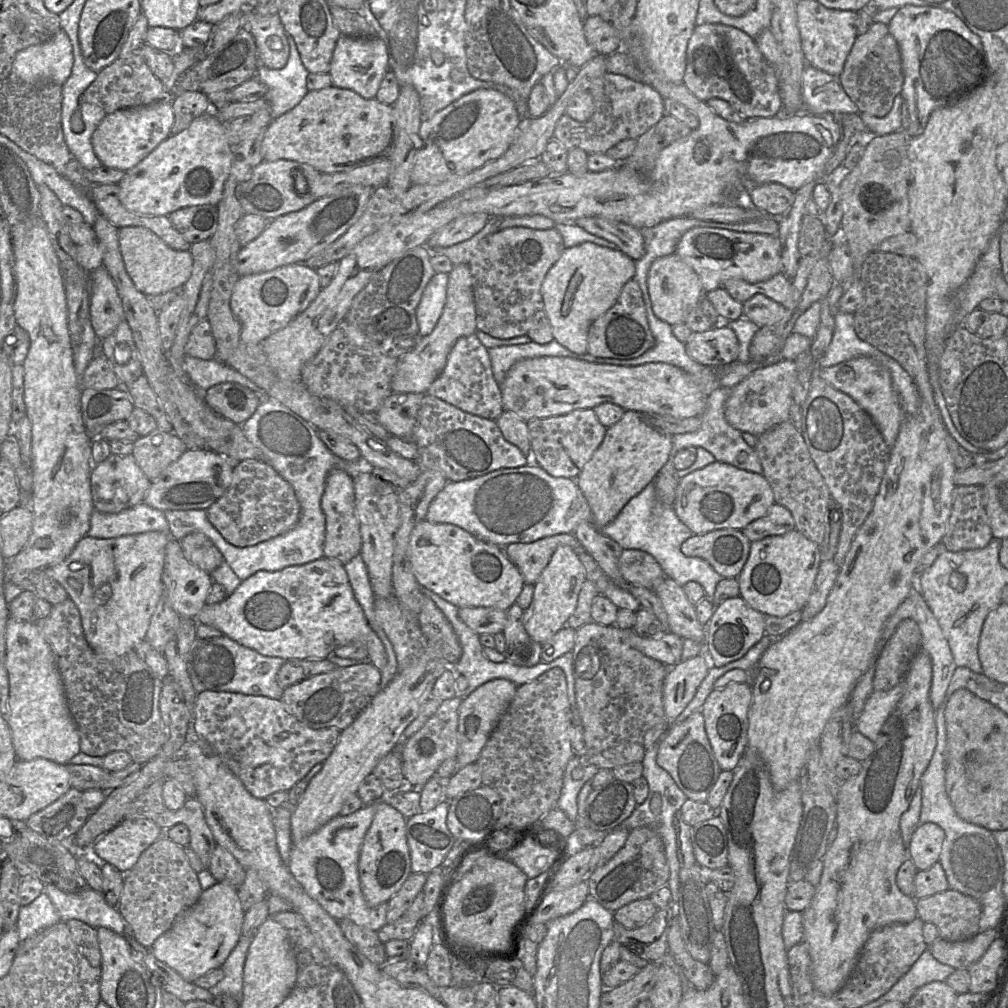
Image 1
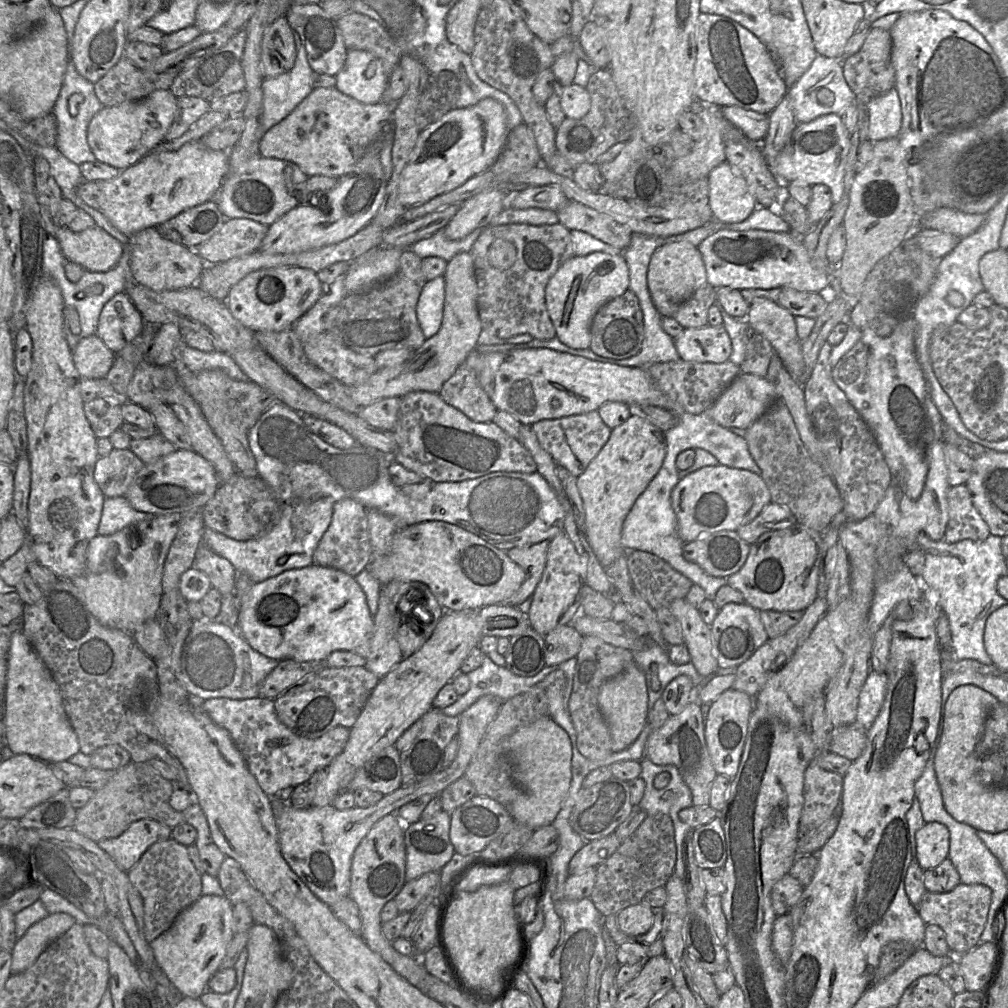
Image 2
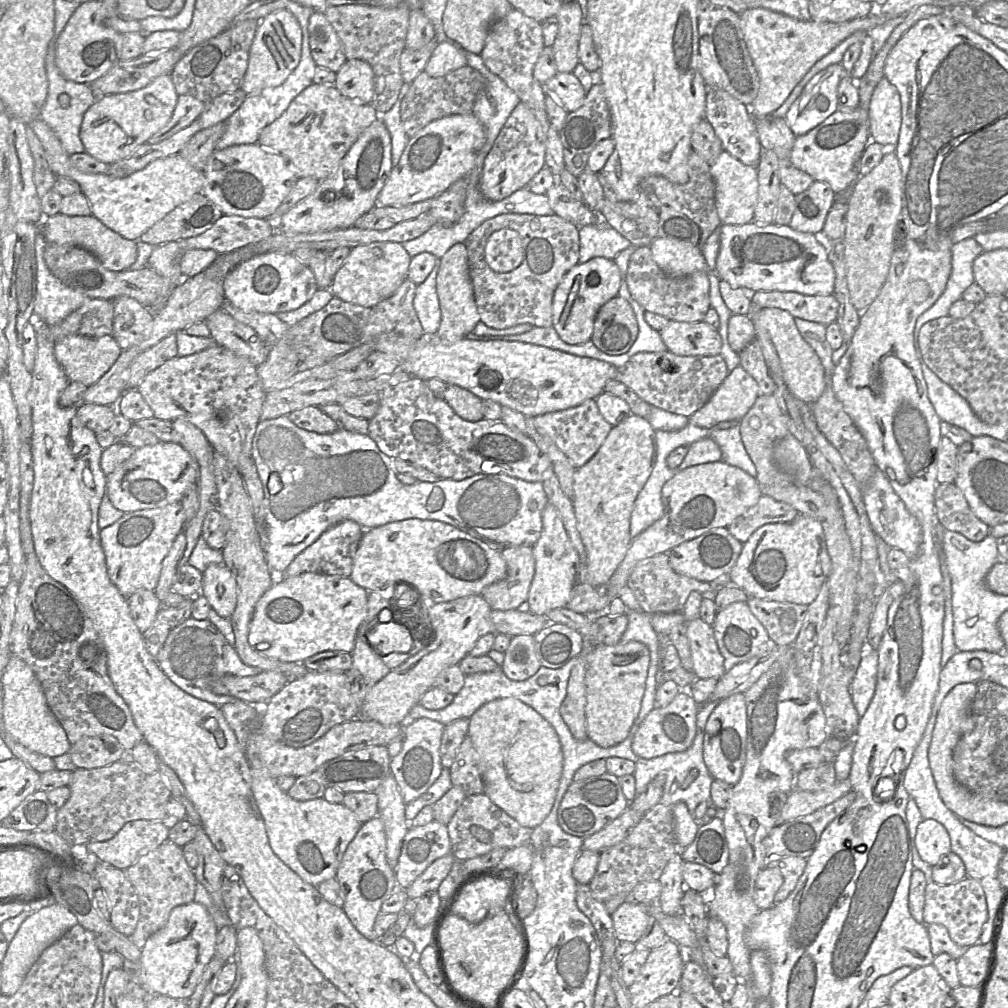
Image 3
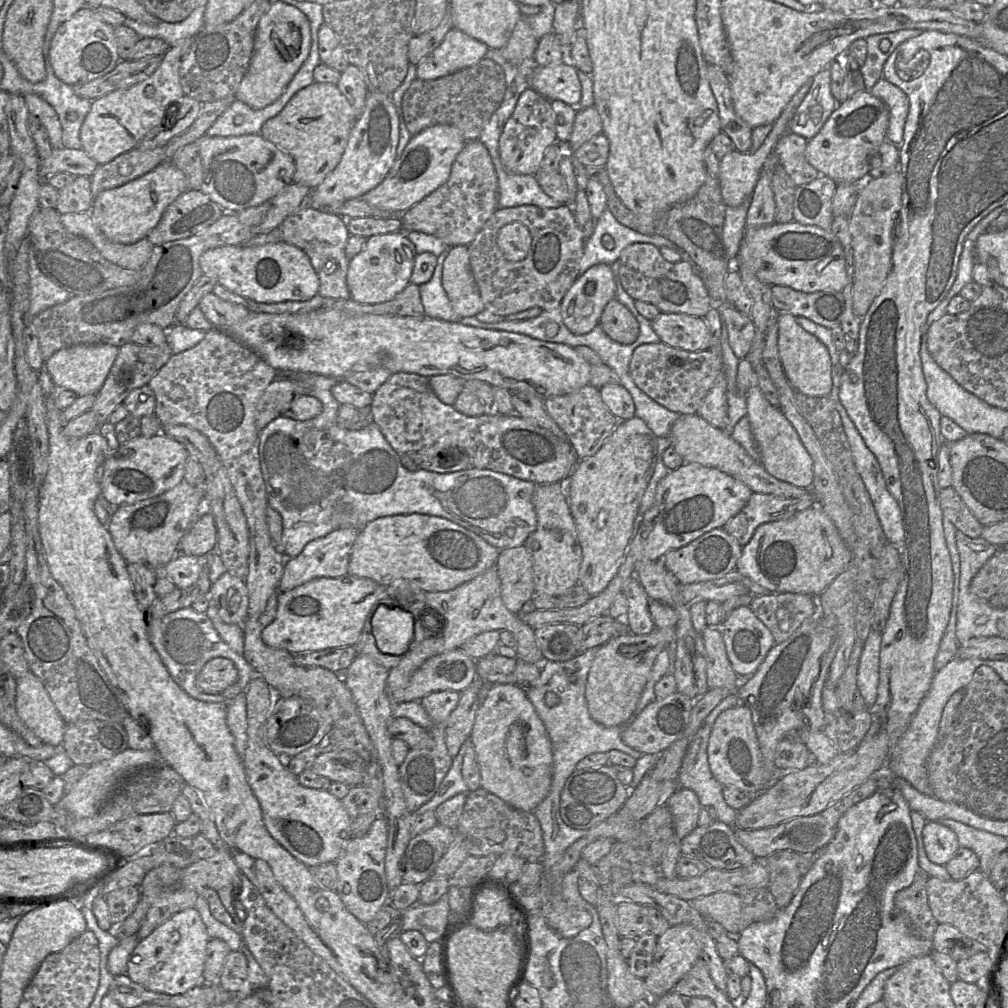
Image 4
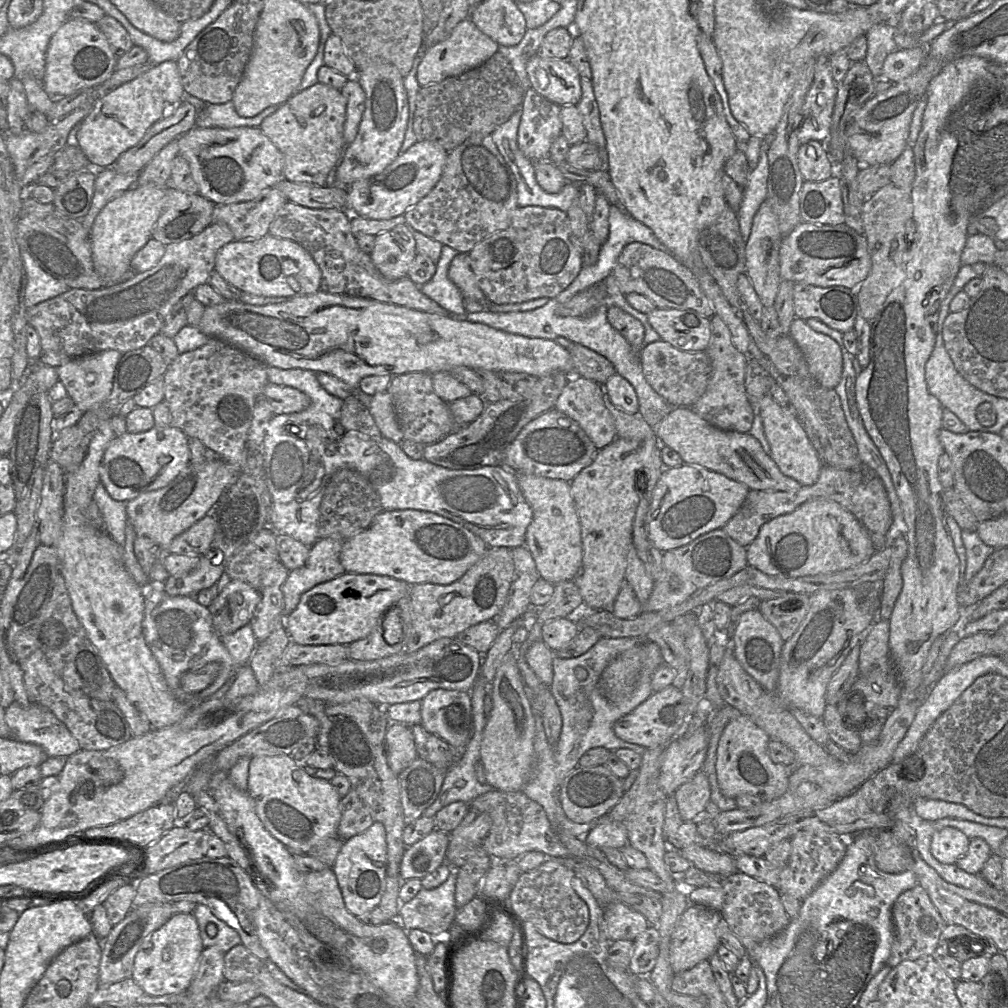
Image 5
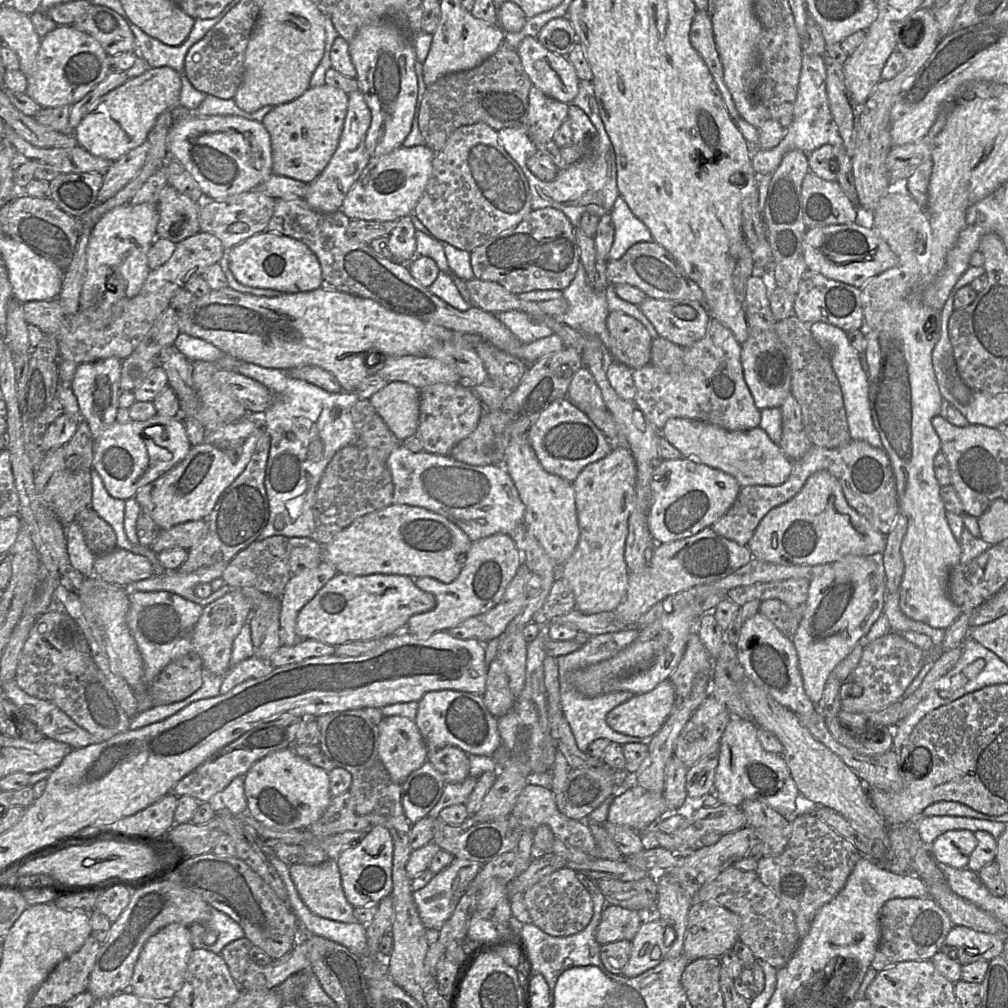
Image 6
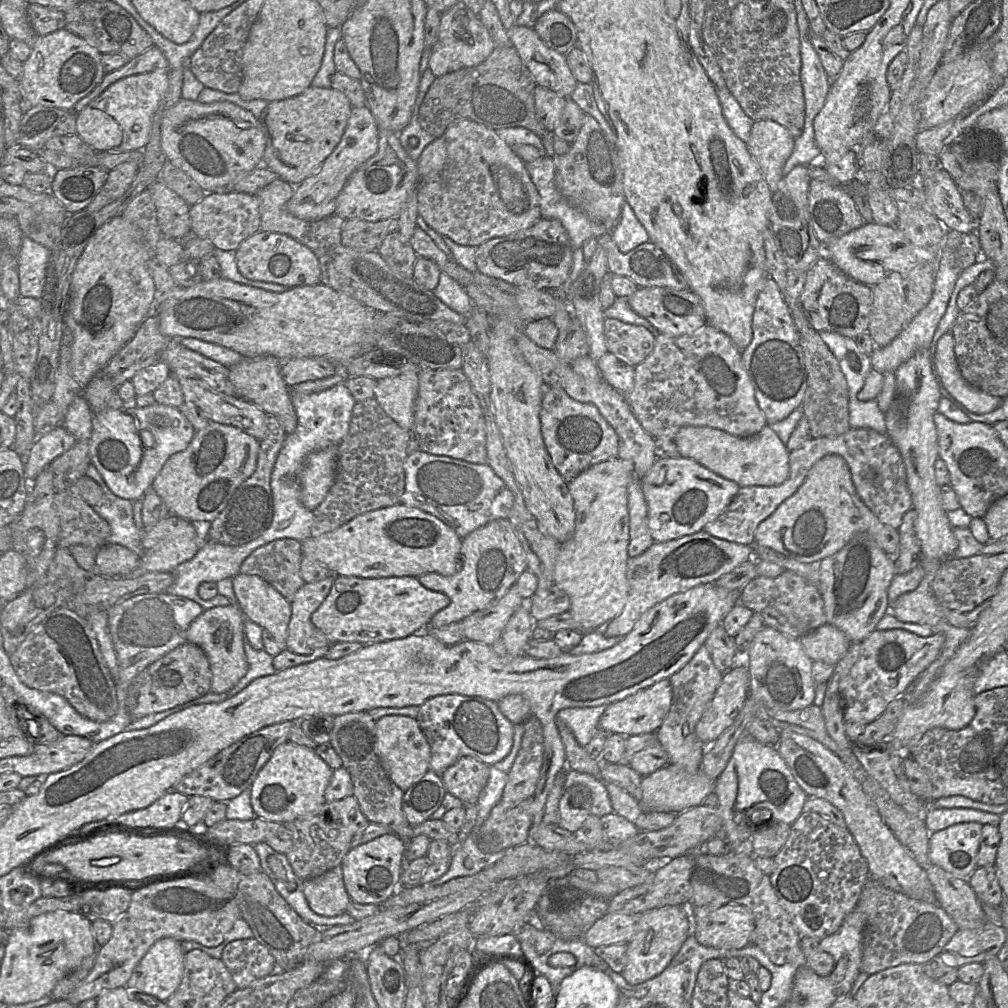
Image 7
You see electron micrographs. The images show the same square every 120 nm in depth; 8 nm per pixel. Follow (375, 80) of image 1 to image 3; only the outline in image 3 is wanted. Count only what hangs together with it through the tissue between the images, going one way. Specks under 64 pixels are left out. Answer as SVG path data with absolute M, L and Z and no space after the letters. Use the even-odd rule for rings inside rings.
M347 60L336 74L335 87L352 101L370 104L374 97L372 67L364 60Z

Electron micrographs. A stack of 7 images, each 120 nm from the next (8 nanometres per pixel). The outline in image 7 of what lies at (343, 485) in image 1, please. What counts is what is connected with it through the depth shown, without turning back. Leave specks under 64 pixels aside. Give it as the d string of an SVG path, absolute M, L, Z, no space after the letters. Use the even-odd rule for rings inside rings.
M335 575L324 580L305 583L296 593L291 604L291 619L285 647L299 655L311 654L321 647L331 646L327 636L311 622L312 614L321 606L329 595Z

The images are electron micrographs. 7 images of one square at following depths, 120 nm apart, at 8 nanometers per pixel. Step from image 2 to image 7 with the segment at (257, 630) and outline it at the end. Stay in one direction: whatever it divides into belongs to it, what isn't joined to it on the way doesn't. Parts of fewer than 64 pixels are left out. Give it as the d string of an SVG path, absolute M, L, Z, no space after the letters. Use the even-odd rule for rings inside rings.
M335 576L331 591L321 606L312 614L311 622L322 631L332 644L358 642L371 645L408 637L427 631L433 616L447 607L447 595L425 588L417 577L359 578Z

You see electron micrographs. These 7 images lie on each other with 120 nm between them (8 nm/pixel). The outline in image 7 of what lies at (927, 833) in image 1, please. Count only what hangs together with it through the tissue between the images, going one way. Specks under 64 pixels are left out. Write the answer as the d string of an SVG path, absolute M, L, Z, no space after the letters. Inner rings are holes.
M964 822L930 833L931 862L957 878L967 879L977 868L982 826L977 822Z

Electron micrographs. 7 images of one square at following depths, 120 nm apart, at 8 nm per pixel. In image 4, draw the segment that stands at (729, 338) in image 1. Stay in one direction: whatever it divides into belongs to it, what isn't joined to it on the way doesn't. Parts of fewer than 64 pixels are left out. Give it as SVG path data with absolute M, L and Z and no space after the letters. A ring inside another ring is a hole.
M660 312L651 325L667 345L693 352L711 348L711 331L704 318Z

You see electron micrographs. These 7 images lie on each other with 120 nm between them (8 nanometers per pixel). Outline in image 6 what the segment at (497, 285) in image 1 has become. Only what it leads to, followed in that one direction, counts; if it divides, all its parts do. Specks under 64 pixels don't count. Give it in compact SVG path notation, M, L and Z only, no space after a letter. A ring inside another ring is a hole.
M546 207L531 210L518 225L473 249L470 263L474 278L498 283L519 295L534 290L563 291L581 262L573 225L562 211Z

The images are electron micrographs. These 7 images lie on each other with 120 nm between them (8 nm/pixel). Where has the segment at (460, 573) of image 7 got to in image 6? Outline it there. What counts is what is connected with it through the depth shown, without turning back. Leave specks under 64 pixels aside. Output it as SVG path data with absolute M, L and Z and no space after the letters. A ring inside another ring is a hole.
M494 534L473 541L462 559L460 574L453 582L445 584L430 577L414 579L419 589L435 596L436 606L431 611L411 616L407 631L420 639L426 639L435 632L448 631L470 617L484 614L500 602L507 585L522 563L522 553L511 535Z

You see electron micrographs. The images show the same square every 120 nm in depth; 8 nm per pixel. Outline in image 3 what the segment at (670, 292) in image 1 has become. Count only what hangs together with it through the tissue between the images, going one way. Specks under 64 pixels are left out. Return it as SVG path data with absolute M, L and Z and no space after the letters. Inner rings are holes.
M659 238L650 245L654 262L666 274L684 277L695 271L707 271L702 250L689 242Z

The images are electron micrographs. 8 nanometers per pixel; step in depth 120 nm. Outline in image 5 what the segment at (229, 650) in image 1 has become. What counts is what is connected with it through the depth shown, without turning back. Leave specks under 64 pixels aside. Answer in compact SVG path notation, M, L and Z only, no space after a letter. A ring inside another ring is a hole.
M150 582L141 587L144 596L142 629L144 639L158 661L170 691L177 699L189 706L207 699L224 697L232 684L230 678L240 666L236 666L230 653L215 633L208 607L202 606L192 597L170 596L164 591L164 586L165 582ZM210 662L217 662L220 665L216 679L199 693L184 692L180 686L182 675Z

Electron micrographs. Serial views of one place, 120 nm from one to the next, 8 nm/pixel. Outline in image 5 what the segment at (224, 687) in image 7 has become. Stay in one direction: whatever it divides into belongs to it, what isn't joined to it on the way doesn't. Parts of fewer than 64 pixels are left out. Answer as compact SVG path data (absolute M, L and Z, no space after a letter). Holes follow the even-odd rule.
M231 580L208 606L215 633L222 637L248 625L259 600L258 591L249 584Z

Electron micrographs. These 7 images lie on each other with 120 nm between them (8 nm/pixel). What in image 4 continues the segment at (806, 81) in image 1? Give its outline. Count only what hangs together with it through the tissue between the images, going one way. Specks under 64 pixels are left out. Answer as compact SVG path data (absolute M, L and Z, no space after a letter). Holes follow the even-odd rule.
M827 67L812 77L812 85L790 120L788 130L807 140L812 139L837 104L831 93L831 74Z

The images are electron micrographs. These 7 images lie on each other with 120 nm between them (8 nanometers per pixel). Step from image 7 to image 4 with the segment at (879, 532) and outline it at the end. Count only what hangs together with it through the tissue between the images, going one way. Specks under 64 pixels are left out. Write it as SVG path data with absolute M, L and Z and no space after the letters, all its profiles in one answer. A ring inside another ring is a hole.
M813 505L791 518L760 525L750 542L743 546L736 570L771 593L801 593L819 597L853 563L853 553L845 544L832 520L819 505Z

